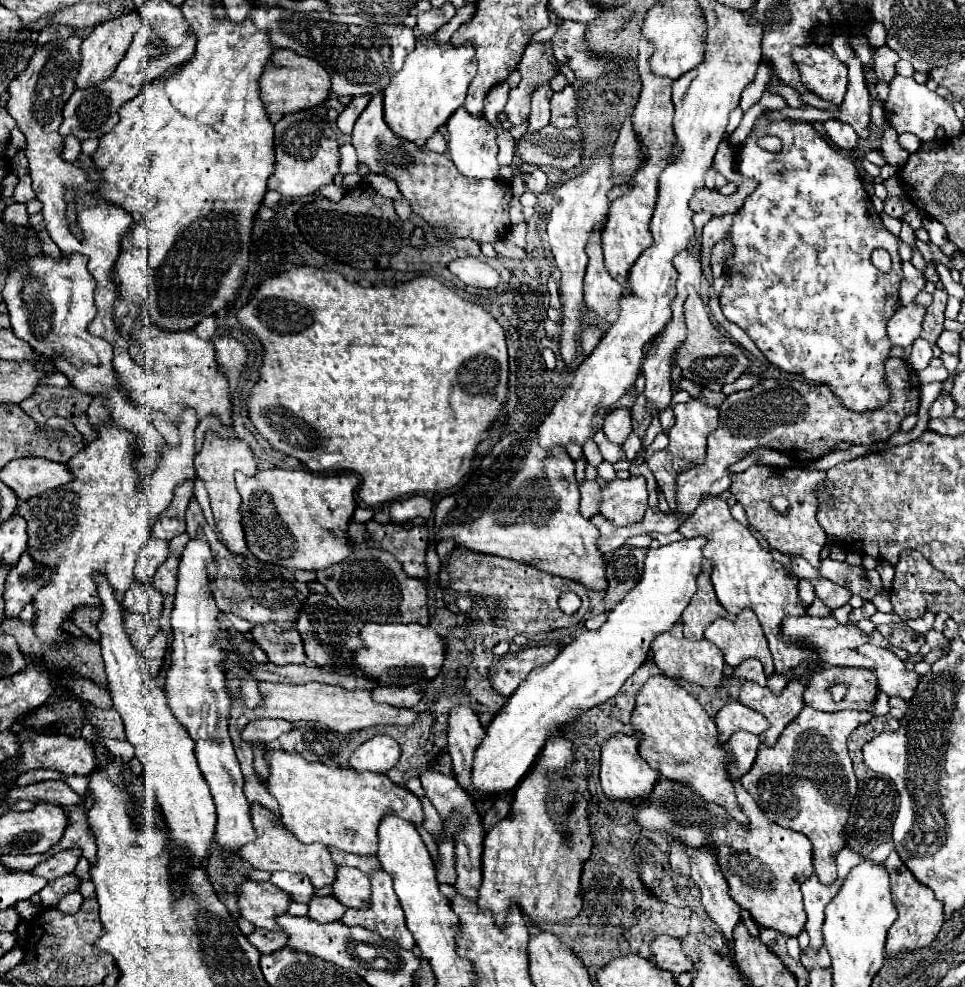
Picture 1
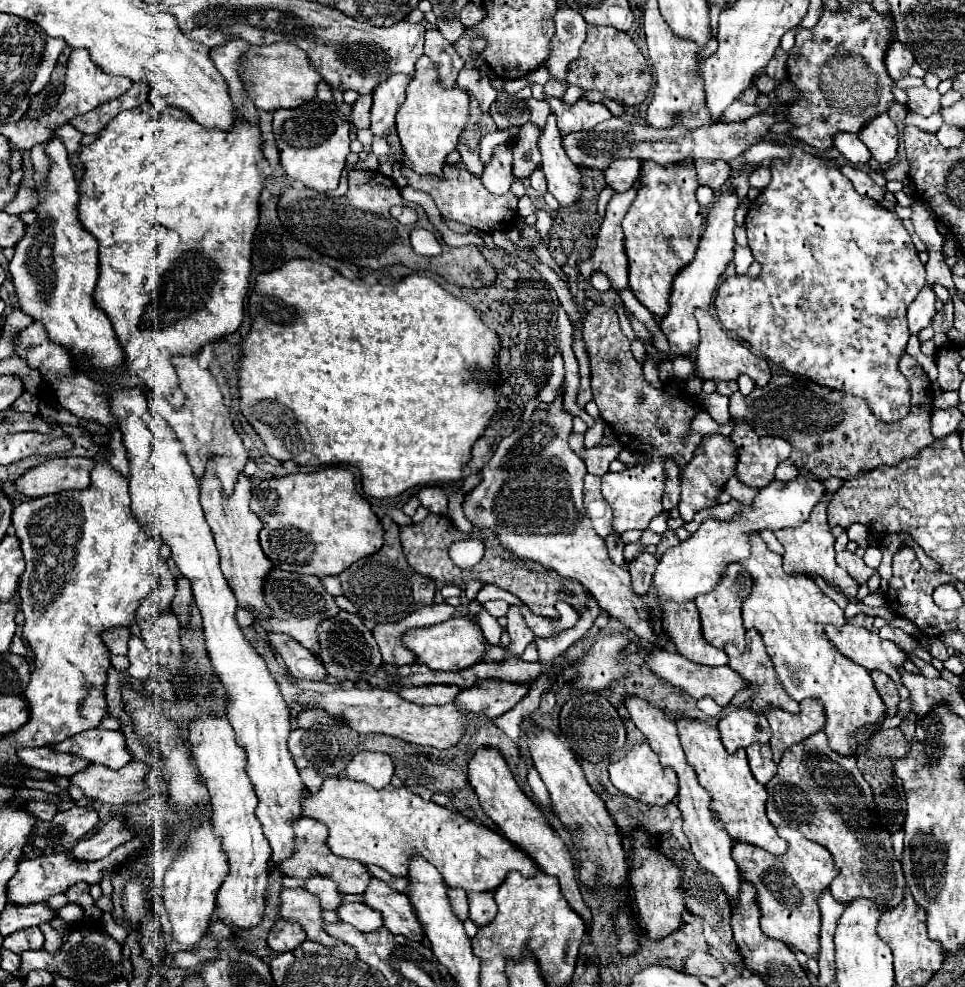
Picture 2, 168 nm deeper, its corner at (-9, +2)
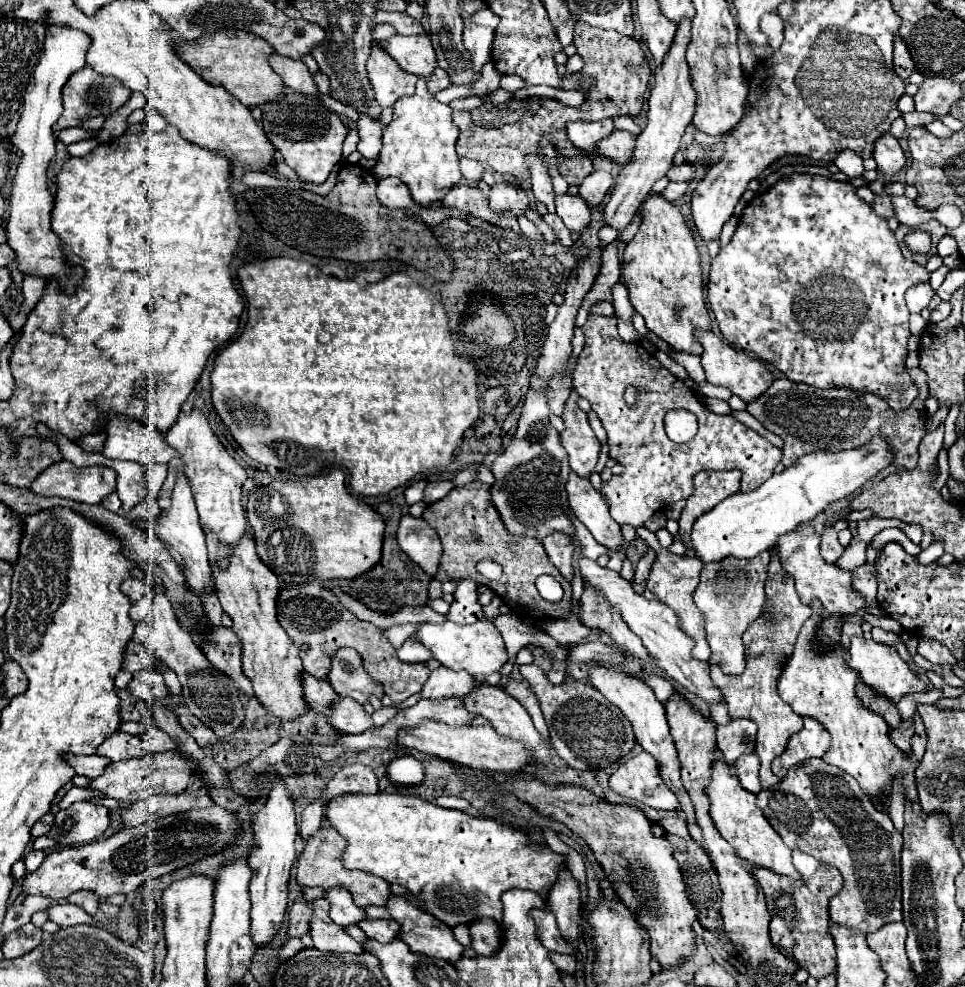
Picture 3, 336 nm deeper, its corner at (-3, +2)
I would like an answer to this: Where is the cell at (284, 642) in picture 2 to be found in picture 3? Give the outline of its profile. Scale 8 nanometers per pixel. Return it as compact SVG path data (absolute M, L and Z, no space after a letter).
M305 675L305 679L303 679L303 689L305 689L305 701L311 707L329 709L337 701L337 697L339 697L331 689L331 685L327 681L319 681L319 679L309 677L309 675Z

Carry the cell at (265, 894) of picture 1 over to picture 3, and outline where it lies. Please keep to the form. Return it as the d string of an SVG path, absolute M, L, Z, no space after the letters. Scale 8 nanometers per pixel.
M317 899L313 901L315 913L311 919L311 937L313 937L313 947L319 951L327 953L363 953L363 947L347 935L347 931L341 925L335 925L329 917L329 901L327 899Z

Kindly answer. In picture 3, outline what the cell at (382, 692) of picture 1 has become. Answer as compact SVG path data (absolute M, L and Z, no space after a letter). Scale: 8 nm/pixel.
M439 667L431 673L427 683L423 685L423 699L441 699L441 697L463 697L469 689L473 689L475 677L463 671L451 671L447 667Z

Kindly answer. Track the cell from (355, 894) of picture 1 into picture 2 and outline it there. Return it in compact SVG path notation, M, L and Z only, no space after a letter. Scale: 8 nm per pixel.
M377 877L369 879L367 889L363 891L363 903L383 915L383 925L395 933L405 935L407 939L421 941L421 927L417 925L417 917L413 917L413 907L403 893L393 891L385 881Z

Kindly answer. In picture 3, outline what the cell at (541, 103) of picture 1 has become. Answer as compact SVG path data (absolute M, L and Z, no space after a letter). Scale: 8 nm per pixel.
M557 195L555 197L557 215L563 219L563 223L569 227L569 231L585 231L591 221L591 211L587 203L579 195Z

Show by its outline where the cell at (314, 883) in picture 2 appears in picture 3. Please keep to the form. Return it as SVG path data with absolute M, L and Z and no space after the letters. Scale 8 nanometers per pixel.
M329 889L327 899L331 903L329 915L337 925L347 927L347 925L357 925L367 919L367 913L353 903L351 893L347 889Z

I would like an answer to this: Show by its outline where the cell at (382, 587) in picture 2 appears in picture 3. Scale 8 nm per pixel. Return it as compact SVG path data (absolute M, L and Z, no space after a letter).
M379 503L377 511L383 515L387 529L385 529L385 543L383 543L383 557L379 561L379 565L373 569L373 579L371 579L371 571L353 579L351 585L357 591L357 599L367 605L373 611L387 611L393 605L425 605L427 603L427 585L429 585L429 577L423 573L423 569L419 565L413 565L411 559L399 549L395 533L401 521L401 507L397 503Z

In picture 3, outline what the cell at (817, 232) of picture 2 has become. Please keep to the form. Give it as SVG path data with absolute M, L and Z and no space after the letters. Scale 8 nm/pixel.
M793 173L787 181L775 183L765 195L757 195L743 211L739 225L729 241L729 245L723 245L717 253L717 257L711 261L711 275L709 275L709 303L715 313L715 319L719 323L719 329L723 337L733 343L735 347L741 347L743 351L753 353L765 363L773 363L787 379L793 383L805 383L809 387L817 389L831 389L831 387L845 387L855 391L867 391L883 397L891 409L901 411L907 409L913 399L917 397L919 389L911 381L907 369L905 369L905 357L907 357L907 337L909 333L909 309L905 305L905 291L911 285L929 281L929 271L901 255L901 249L897 245L897 239L893 231L887 227L887 219L873 213L871 205L861 201L855 193L855 187L849 181L831 181L829 177L821 175L797 175Z

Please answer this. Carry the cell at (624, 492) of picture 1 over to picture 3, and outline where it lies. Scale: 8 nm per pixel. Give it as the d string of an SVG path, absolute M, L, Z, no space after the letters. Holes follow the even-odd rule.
M589 315L583 325L583 335L585 347L571 377L575 391L591 403L591 409L599 415L607 431L609 459L623 465L623 473L603 483L603 493L611 503L611 517L619 525L641 527L653 513L691 497L695 491L693 477L699 471L739 469L743 473L743 493L755 491L773 475L781 461L781 451L731 415L725 417L709 411L683 381L669 373L657 357L641 345L641 341L625 343L617 333L617 317ZM627 387L637 387L639 391L635 407L629 407L623 399ZM671 409L687 409L697 415L699 431L695 439L675 443L667 437L663 417Z

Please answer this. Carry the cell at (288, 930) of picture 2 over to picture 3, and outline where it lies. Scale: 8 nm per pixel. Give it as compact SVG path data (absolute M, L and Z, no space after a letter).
M295 901L289 911L289 937L303 937L309 931L313 905L309 901Z

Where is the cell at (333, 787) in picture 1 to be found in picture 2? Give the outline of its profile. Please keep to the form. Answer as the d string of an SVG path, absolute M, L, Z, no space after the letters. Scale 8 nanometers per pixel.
M327 775L327 777L323 777L323 785L319 787L319 791L307 793L303 797L301 807L303 807L305 817L313 817L313 819L321 821L323 825L327 825L329 835L327 835L325 843L333 853L361 861L361 863L379 865L393 877L395 875L407 877L407 857L411 851L421 853L431 865L435 865L449 887L463 887L467 893L469 891L493 891L505 879L505 873L509 873L509 871L521 871L525 877L537 871L535 863L527 857L527 853L521 851L519 847L515 847L511 841L507 841L499 833L487 829L485 825L471 821L469 817L461 815L459 811L453 811L453 809L441 807L433 801L421 799L409 787L397 789L393 785L387 785L383 789L373 789L371 785L365 785L361 781Z

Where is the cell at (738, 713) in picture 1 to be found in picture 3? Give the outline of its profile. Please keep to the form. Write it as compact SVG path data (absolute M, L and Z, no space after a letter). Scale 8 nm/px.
M733 719L731 723L717 727L717 747L729 765L733 765L741 755L753 753L755 733L757 725L749 719Z

